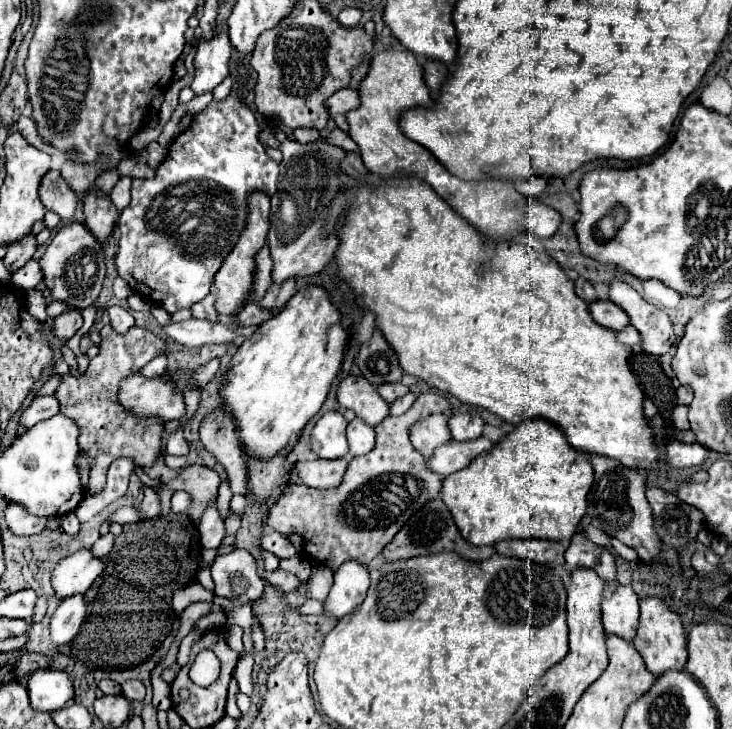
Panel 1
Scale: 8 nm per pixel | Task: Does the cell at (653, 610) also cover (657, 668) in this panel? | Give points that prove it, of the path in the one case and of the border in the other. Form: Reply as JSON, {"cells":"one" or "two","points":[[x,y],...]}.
{"cells":"one","points":[[660,636],[659,664]]}

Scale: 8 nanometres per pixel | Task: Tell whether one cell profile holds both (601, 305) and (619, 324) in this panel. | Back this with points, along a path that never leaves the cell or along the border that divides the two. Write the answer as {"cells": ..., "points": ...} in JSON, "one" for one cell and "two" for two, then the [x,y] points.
{"cells":"one","points":[[615,312]]}

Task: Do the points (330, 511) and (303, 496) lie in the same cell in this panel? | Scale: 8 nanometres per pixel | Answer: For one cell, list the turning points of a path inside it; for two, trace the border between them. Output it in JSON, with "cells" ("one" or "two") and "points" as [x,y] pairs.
{"cells":"one","points":[[313,512]]}

